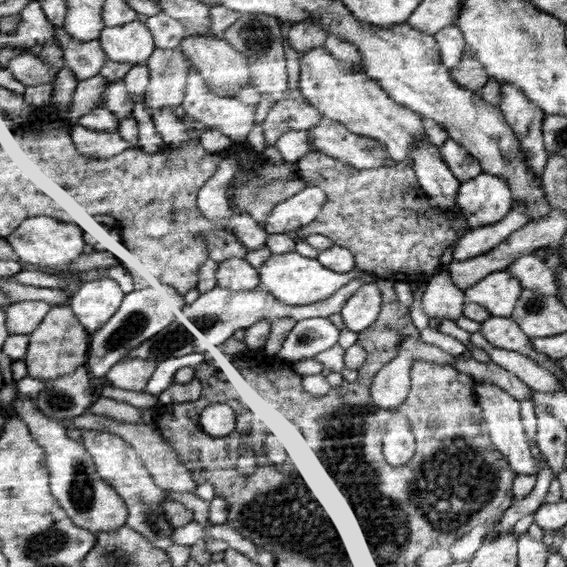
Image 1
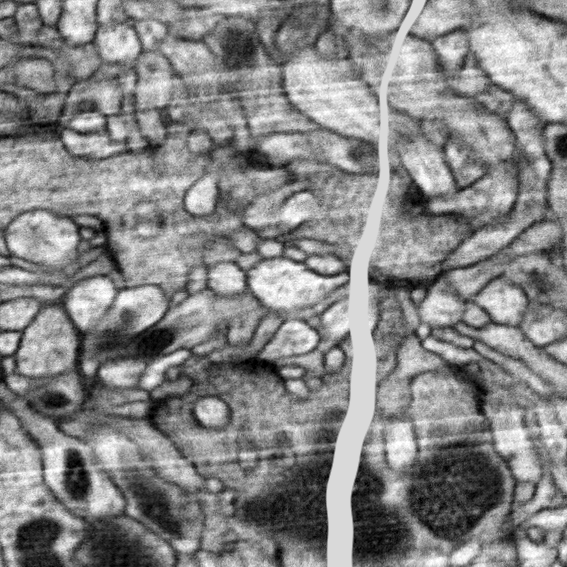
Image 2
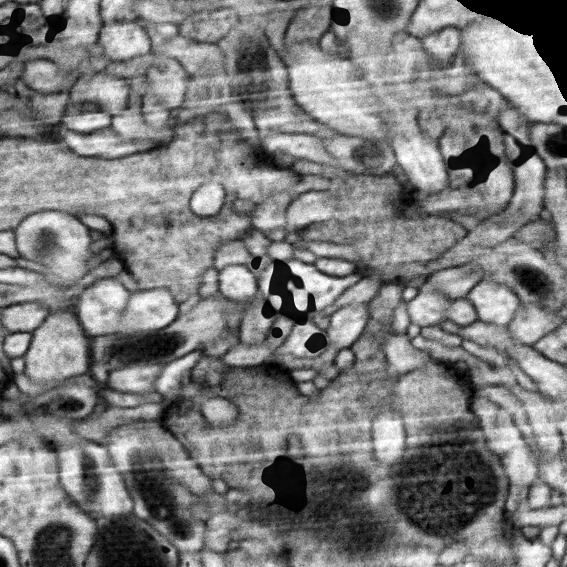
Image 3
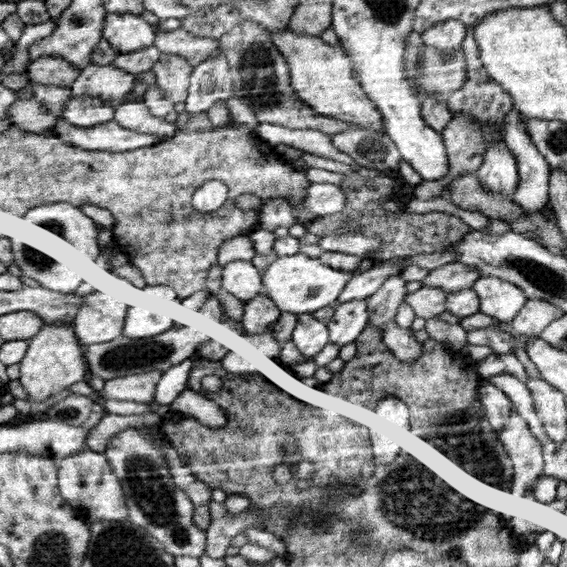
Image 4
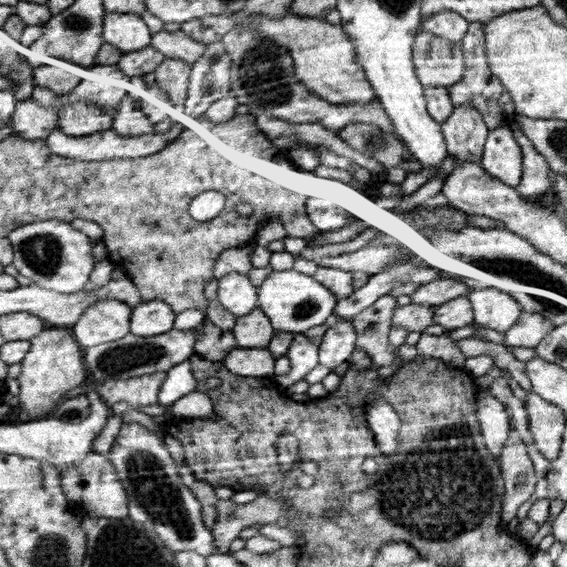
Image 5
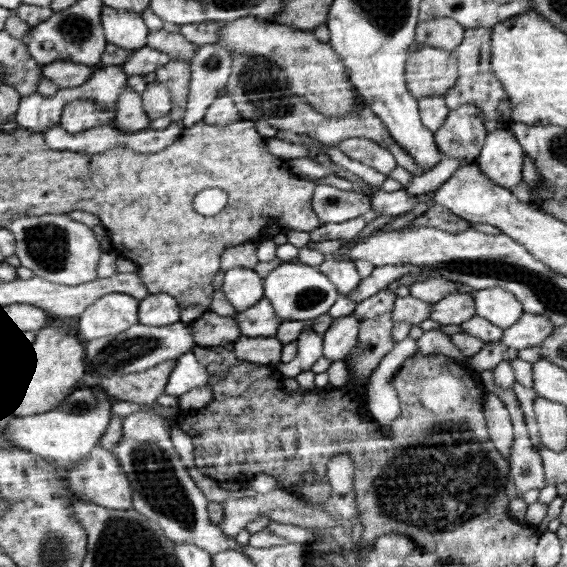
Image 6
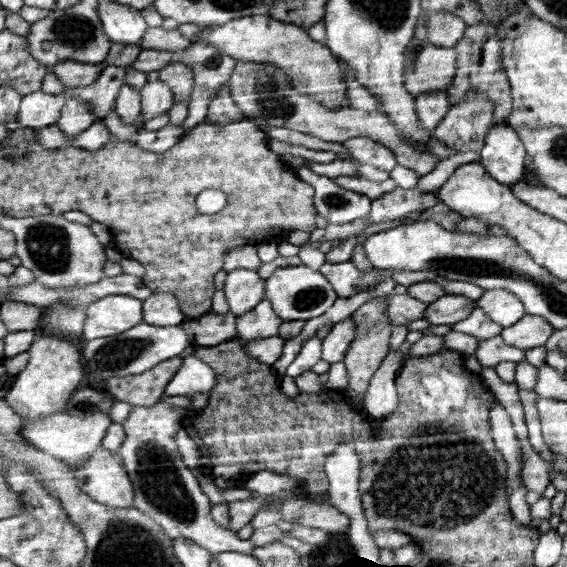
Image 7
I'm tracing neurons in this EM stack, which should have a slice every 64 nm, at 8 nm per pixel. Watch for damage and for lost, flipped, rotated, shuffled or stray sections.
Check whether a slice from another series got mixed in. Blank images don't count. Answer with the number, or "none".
none

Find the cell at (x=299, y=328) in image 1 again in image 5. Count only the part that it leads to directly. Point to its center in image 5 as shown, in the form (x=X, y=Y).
(x=304, y=355)

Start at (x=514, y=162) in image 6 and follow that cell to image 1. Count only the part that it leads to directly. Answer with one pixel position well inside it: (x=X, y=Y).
(x=484, y=199)

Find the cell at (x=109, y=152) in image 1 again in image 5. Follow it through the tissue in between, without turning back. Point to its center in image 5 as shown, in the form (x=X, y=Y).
(x=104, y=145)

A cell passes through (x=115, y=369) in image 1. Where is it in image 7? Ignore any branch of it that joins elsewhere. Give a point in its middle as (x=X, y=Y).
(x=143, y=390)

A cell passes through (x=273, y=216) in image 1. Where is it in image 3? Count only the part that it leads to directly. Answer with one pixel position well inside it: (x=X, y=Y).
(x=312, y=207)

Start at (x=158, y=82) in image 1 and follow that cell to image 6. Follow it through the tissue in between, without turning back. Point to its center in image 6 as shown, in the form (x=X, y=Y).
(x=176, y=76)

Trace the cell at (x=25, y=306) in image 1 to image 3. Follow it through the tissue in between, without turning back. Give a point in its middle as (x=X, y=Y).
(x=28, y=318)

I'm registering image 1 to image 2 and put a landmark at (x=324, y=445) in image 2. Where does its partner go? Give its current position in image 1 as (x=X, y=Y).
(x=343, y=441)

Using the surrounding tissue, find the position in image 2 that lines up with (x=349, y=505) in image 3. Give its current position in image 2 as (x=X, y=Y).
(x=361, y=507)

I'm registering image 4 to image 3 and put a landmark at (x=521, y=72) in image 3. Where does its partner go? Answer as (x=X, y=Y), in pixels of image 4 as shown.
(x=524, y=66)

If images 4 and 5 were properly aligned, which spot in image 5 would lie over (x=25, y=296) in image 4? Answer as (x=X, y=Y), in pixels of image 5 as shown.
(x=25, y=297)

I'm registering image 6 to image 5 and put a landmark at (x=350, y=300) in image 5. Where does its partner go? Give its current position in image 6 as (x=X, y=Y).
(x=355, y=289)

